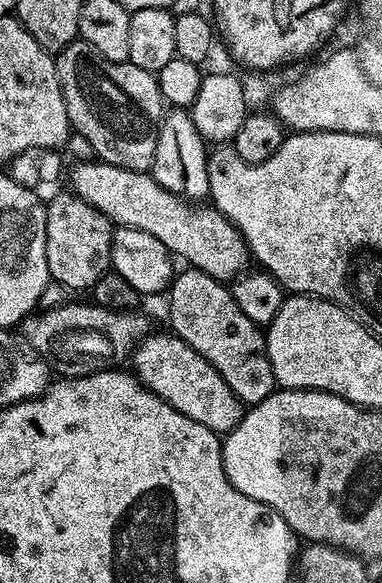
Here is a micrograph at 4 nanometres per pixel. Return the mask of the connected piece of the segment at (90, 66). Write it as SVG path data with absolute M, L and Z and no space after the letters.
M79 40L71 42L66 49L59 51L55 59L69 127L86 136L99 161L114 164L118 168L151 171L160 122L166 113L166 103L158 88L156 74L146 68L138 68L130 61L106 60L98 51L90 48L90 44Z

